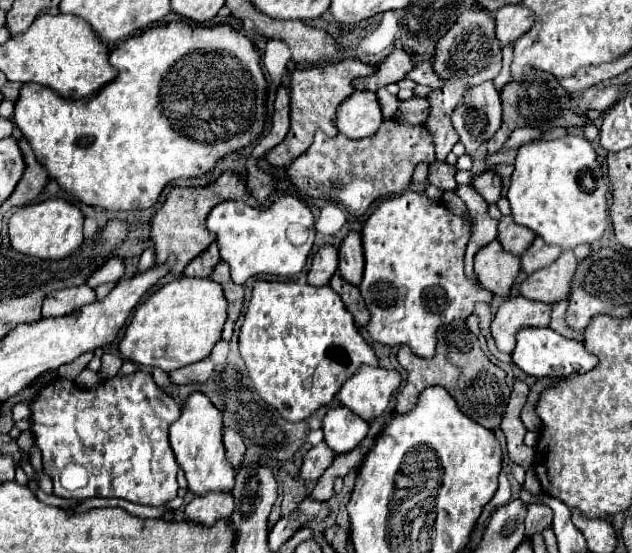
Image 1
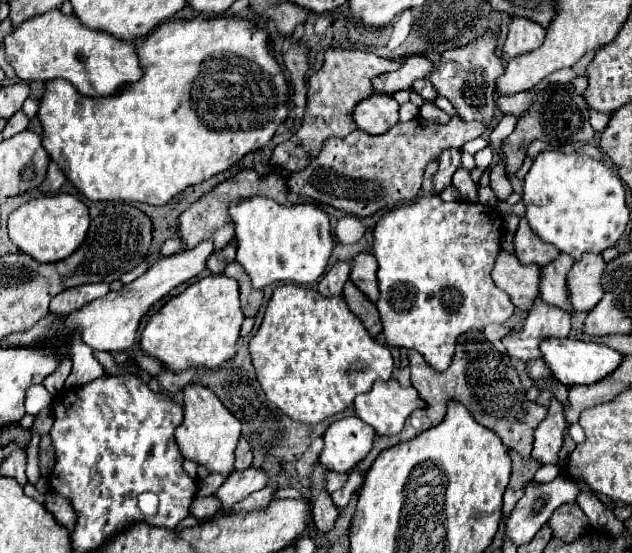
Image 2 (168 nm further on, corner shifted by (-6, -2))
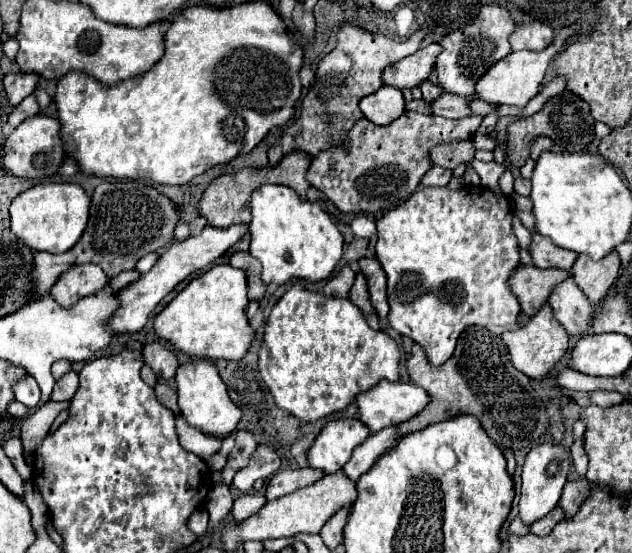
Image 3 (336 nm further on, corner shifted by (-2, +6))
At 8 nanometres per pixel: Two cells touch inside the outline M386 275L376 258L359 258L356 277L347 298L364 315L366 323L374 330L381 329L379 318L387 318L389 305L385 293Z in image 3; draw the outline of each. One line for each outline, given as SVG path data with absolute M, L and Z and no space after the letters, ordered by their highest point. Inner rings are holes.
M364 255L358 260L357 270L361 271L361 274L365 277L370 302L372 307L375 308L377 316L380 319L387 318L389 312L385 293L387 278L380 262L376 258L368 258Z
M356 270L356 277L349 289L349 296L347 296L347 298L361 310L366 319L366 323L370 325L372 329L376 331L381 329L379 316L377 316L377 312L370 302L365 277L359 270Z

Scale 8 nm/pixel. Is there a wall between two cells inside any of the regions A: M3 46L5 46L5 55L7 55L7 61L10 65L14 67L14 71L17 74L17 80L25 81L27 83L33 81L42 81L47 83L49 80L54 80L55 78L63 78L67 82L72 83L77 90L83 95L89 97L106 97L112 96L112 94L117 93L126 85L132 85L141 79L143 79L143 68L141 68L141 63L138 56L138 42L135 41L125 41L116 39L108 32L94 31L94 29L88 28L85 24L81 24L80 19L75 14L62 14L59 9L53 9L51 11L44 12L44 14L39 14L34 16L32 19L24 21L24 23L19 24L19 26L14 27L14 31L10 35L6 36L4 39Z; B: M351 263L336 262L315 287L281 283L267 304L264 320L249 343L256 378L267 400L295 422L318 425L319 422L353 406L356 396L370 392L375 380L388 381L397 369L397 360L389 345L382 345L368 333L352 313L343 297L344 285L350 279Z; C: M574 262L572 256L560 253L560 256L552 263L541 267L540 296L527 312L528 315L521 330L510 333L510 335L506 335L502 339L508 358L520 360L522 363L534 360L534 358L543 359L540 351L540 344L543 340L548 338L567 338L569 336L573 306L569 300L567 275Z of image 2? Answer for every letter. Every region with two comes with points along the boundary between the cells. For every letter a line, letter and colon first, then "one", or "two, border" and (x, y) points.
A: one
B: two, border (314, 287), (321, 295), (342, 296)
C: two, border (538, 297), (544, 302), (555, 305), (570, 313)

